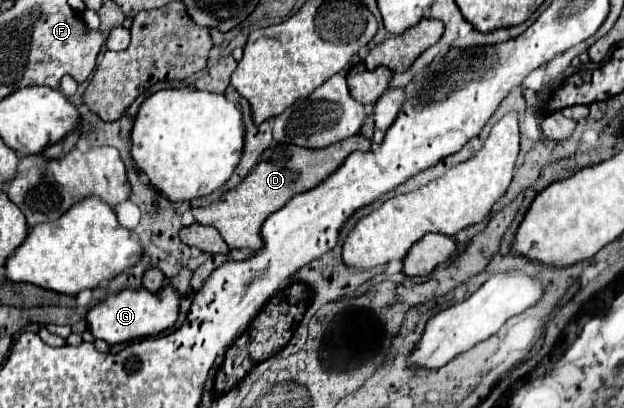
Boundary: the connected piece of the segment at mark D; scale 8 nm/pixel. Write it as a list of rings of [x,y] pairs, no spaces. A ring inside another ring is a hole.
[[[357,134],[349,140],[341,140],[341,144],[331,144],[329,148],[321,150],[301,148],[295,144],[275,144],[263,152],[257,168],[253,168],[253,172],[249,172],[249,176],[245,176],[245,180],[237,188],[225,192],[225,196],[221,196],[211,206],[193,208],[191,212],[203,226],[217,228],[229,248],[249,248],[257,252],[263,246],[259,230],[265,218],[277,212],[277,208],[285,206],[285,202],[289,202],[295,194],[311,190],[319,182],[323,182],[355,150],[371,150],[371,140]]]

